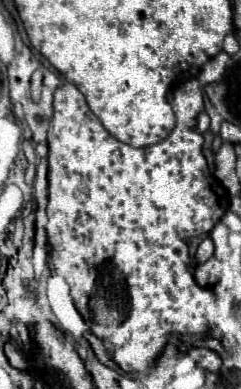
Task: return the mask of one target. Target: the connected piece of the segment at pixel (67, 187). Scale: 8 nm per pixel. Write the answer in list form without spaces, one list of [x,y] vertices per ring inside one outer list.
[[[190,79],[184,85],[180,85],[174,93],[174,101],[172,101],[174,113],[176,113],[176,127],[170,133],[170,137],[166,141],[160,141],[156,145],[148,145],[144,149],[134,149],[126,143],[120,143],[118,139],[114,139],[104,125],[98,121],[98,117],[90,111],[84,95],[78,91],[78,87],[74,83],[64,83],[62,87],[56,89],[54,93],[54,119],[48,131],[48,225],[46,225],[46,237],[48,237],[48,245],[52,249],[52,259],[54,259],[54,269],[58,275],[62,275],[68,285],[70,285],[70,295],[82,315],[82,319],[88,323],[90,331],[102,339],[102,341],[110,341],[112,345],[112,359],[118,363],[118,367],[126,373],[148,373],[156,359],[162,355],[168,339],[174,334],[192,334],[204,335],[214,327],[214,293],[208,287],[200,287],[194,281],[194,275],[190,273],[190,253],[188,253],[188,243],[186,239],[190,237],[202,237],[206,235],[206,231],[210,233],[212,227],[222,219],[224,209],[220,207],[220,203],[216,203],[214,193],[212,193],[212,175],[208,171],[208,163],[206,157],[202,155],[202,145],[204,145],[204,137],[202,133],[196,131],[196,117],[200,111],[204,111],[204,91],[198,79]]]

